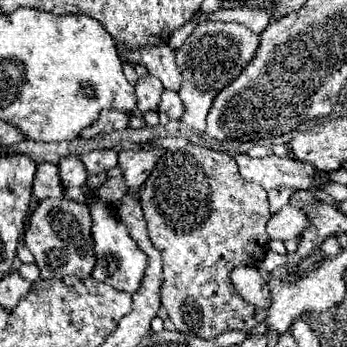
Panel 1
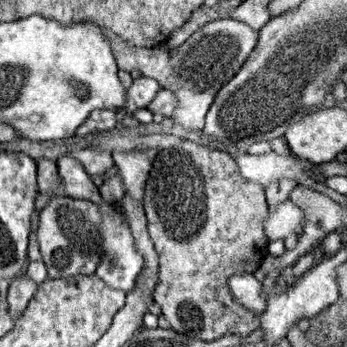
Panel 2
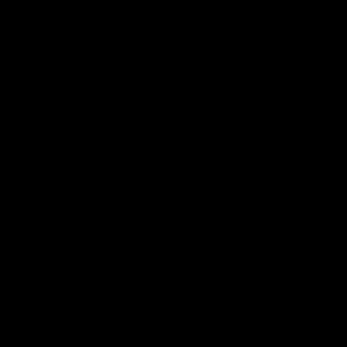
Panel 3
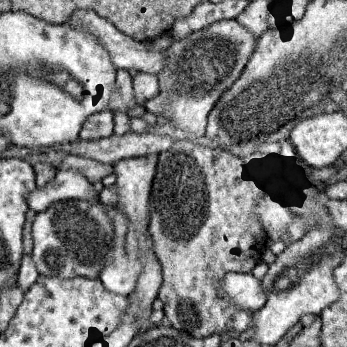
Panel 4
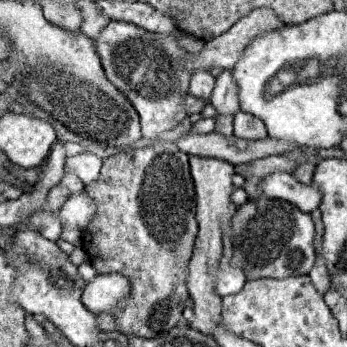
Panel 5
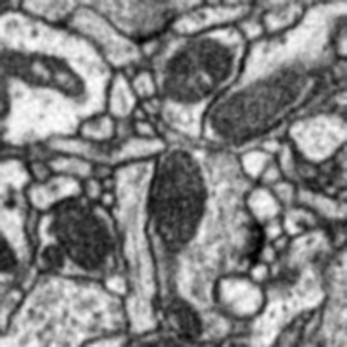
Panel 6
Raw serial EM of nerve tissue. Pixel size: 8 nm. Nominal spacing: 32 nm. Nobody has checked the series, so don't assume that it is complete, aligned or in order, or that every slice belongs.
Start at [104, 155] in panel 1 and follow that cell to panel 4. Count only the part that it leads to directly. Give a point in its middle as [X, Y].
[94, 171]

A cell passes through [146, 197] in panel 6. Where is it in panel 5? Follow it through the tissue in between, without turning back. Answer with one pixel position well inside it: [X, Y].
[212, 177]

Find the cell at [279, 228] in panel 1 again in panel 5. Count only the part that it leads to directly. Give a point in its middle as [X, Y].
[77, 209]

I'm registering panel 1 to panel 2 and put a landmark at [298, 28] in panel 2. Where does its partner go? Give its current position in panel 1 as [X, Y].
[298, 36]

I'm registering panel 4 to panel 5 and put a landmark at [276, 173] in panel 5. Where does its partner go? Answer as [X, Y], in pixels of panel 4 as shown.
[70, 173]

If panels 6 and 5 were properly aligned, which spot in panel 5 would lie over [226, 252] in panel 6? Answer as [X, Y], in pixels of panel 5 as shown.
[118, 254]

